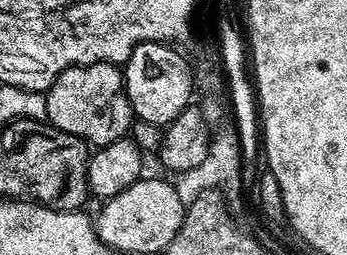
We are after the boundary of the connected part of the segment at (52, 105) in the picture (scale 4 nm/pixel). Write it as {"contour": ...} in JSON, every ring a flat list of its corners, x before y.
{"contour":[[112,62,68,66,58,78,54,78,49,89,44,91,44,95,46,119,49,125,84,138,86,143,97,148,126,137,135,121,135,115,125,91,122,67]]}

